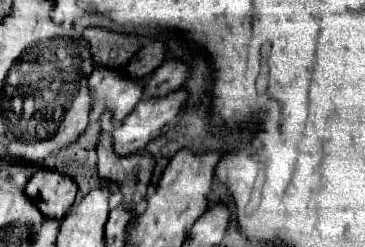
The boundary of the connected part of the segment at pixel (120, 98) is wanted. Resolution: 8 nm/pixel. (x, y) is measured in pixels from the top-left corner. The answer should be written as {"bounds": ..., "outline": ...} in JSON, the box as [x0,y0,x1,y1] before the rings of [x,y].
{"bounds":[87,66,143,124],"outline":[[[99,66],[99,68],[93,70],[93,74],[91,74],[89,80],[87,80],[87,88],[89,88],[89,92],[91,92],[93,104],[95,104],[97,100],[101,100],[103,106],[105,106],[105,112],[111,114],[111,120],[113,120],[115,124],[119,124],[119,122],[135,108],[135,104],[143,98],[143,84],[141,84],[141,82],[129,80],[129,78],[121,76],[119,70],[111,70],[111,68],[105,68],[105,66]]]}

